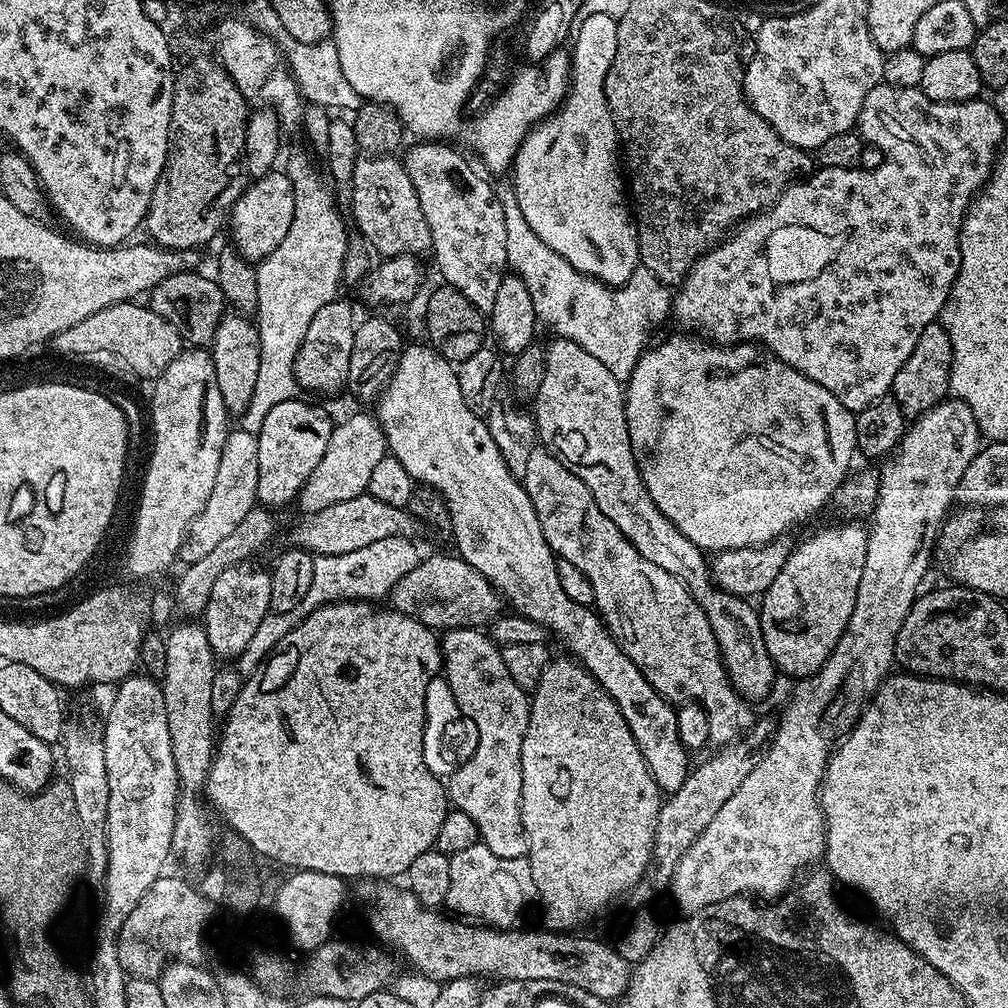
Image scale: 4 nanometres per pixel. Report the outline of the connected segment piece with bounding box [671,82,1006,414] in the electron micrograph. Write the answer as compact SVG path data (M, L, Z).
M881 82L866 94L866 102L860 111L858 131L867 143L882 150L888 168L880 172L884 176L884 184L892 188L892 196L872 196L872 212L776 212L776 216L768 216L763 211L748 217L731 234L724 237L714 248L709 248L696 265L688 271L688 275L680 281L672 298L671 315L681 324L681 329L692 334L699 334L717 344L743 344L755 342L776 356L786 366L797 368L806 378L818 382L818 386L826 386L842 406L855 414L866 410L870 402L889 395L892 391L894 374L902 370L902 362L910 358L914 346L918 346L918 338L926 326L937 323L940 311L944 309L946 298L956 281L960 269L960 228L964 225L964 214L972 205L974 197L988 183L994 157L999 153L1001 144L1005 143L1006 126L1000 117L995 103L984 101L984 98L967 100L961 104L934 102L926 98L919 88L895 88Z

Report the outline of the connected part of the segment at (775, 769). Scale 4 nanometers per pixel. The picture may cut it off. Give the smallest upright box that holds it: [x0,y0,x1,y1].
[670,398,982,914]

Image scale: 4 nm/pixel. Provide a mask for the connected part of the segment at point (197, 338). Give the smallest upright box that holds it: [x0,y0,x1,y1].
[148,272,226,348]

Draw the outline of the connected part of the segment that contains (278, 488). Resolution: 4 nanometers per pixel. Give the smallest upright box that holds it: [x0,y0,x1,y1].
[256,399,334,510]

